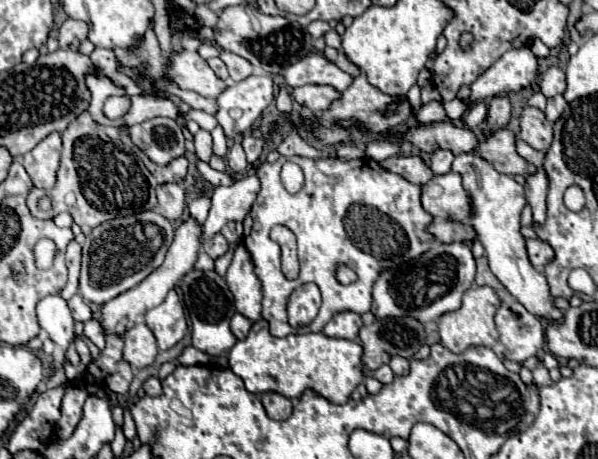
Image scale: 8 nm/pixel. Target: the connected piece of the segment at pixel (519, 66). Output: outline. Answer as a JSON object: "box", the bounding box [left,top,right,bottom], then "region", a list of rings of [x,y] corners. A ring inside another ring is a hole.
{"box":[471,48,537,100],"region":[[[529,48],[505,52],[471,84],[471,100],[493,98],[503,92],[517,92],[537,76],[537,58]]]}

